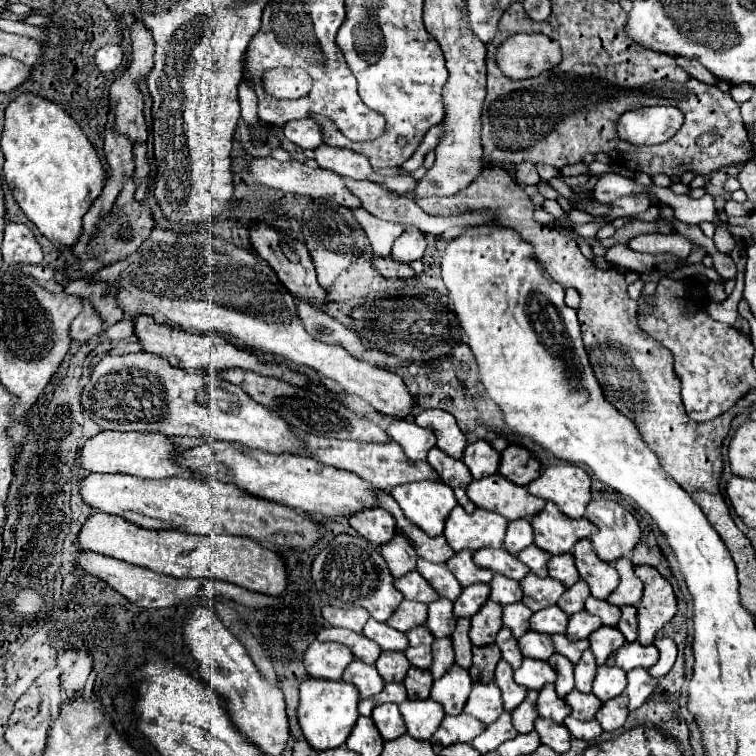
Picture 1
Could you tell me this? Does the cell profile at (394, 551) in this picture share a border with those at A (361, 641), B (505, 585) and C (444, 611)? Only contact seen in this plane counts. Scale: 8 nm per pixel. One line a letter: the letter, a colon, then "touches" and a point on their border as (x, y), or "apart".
A: apart
B: apart
C: apart

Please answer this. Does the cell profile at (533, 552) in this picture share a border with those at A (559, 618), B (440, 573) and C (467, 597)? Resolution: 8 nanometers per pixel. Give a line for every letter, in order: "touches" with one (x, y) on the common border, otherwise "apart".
A: apart
B: apart
C: apart

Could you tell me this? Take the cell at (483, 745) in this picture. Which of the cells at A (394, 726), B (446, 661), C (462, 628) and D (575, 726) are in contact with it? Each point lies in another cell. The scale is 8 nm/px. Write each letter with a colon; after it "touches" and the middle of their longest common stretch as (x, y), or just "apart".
A: apart
B: apart
C: apart
D: apart

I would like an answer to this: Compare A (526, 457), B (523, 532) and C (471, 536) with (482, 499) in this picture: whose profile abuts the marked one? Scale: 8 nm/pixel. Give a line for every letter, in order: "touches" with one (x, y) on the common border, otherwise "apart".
A: touches (510, 480)
B: touches (519, 518)
C: touches (493, 511)

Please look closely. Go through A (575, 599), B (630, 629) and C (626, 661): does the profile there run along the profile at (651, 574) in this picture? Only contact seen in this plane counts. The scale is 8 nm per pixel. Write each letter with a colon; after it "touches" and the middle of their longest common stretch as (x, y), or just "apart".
A: apart
B: touches (637, 622)
C: touches (643, 644)

